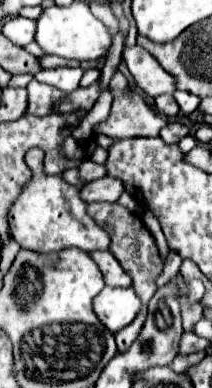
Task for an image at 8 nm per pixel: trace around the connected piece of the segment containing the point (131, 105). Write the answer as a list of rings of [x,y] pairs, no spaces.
[[[114,92],[114,102],[108,120],[94,126],[96,134],[106,134],[114,140],[136,136],[158,136],[168,124],[166,116],[154,112],[138,94],[126,96]]]

